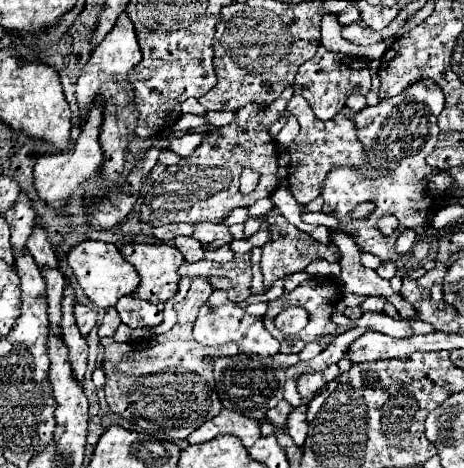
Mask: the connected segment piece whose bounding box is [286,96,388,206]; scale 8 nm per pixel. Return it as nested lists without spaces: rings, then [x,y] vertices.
[[[292,96],[292,100],[288,102],[286,108],[290,114],[294,114],[300,122],[300,134],[296,136],[296,140],[288,146],[288,154],[290,154],[290,168],[288,168],[288,190],[292,192],[292,196],[296,198],[298,204],[306,206],[308,202],[312,202],[316,196],[320,196],[320,188],[322,182],[326,178],[326,174],[334,168],[346,166],[346,168],[354,168],[358,170],[362,176],[368,178],[378,178],[388,173],[388,170],[380,167],[379,169],[368,166],[366,162],[366,152],[362,148],[362,142],[356,136],[354,130],[354,122],[350,118],[346,118],[342,112],[336,114],[332,120],[318,120],[312,112],[312,108],[308,106],[308,102],[302,96]]]

